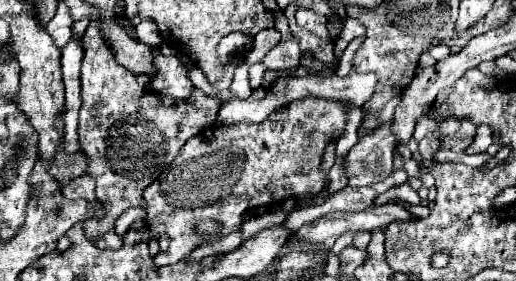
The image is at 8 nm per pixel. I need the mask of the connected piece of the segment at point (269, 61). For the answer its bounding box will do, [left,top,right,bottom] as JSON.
[263,37,301,69]

